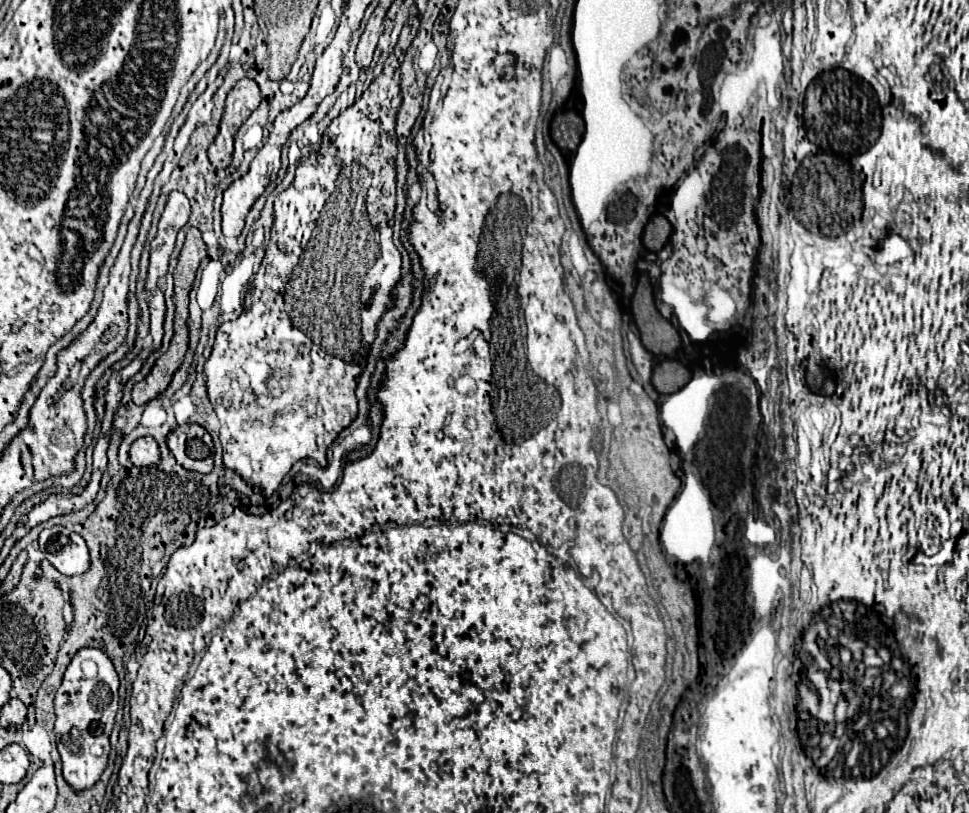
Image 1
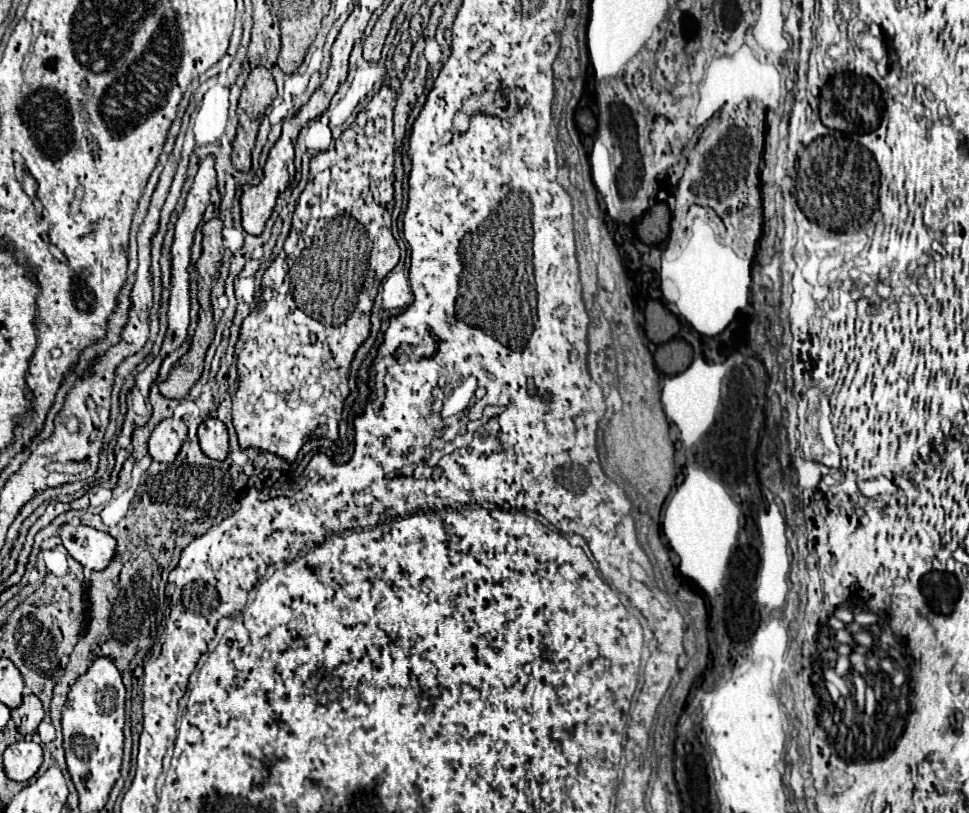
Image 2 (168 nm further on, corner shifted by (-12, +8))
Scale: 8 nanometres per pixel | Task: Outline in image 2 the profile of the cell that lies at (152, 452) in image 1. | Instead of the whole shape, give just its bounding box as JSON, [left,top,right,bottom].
[149,418,187,462]

